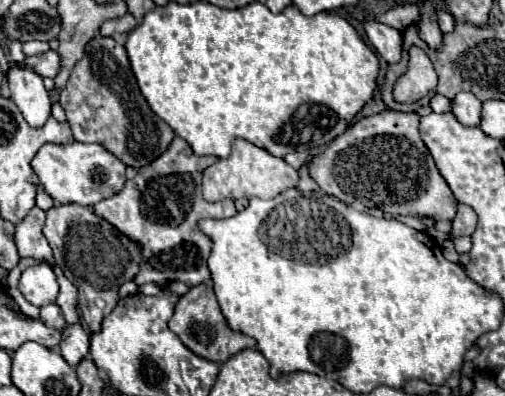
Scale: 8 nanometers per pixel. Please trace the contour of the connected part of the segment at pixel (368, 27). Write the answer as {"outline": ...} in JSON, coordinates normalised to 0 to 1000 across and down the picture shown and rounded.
{"outline":[[[727,45],[719,56],[719,71],[727,81],[727,96],[747,121],[754,146],[762,146],[770,162],[782,162],[794,152],[794,81],[747,56],[743,45]]]}

